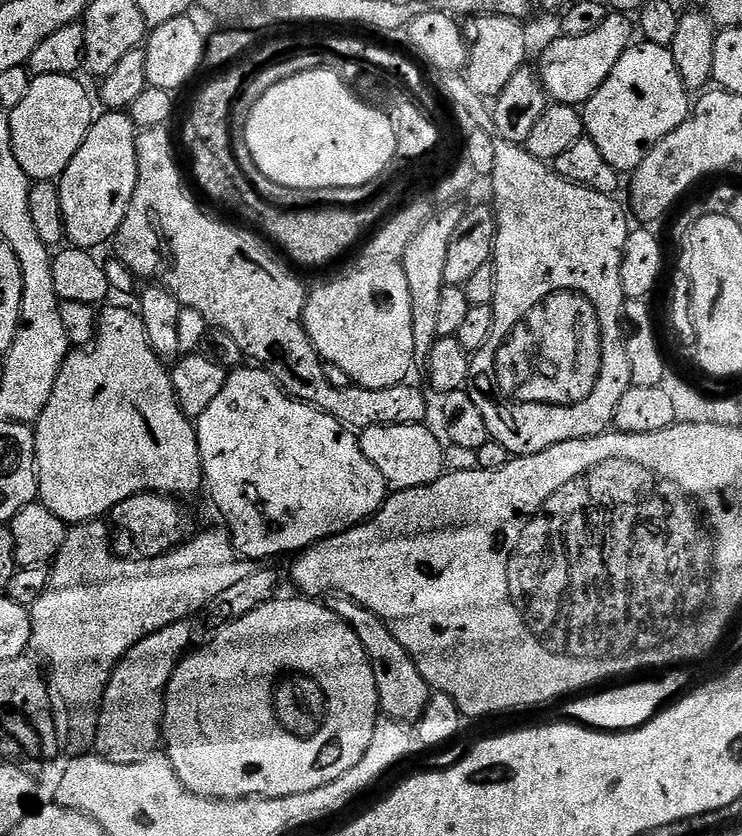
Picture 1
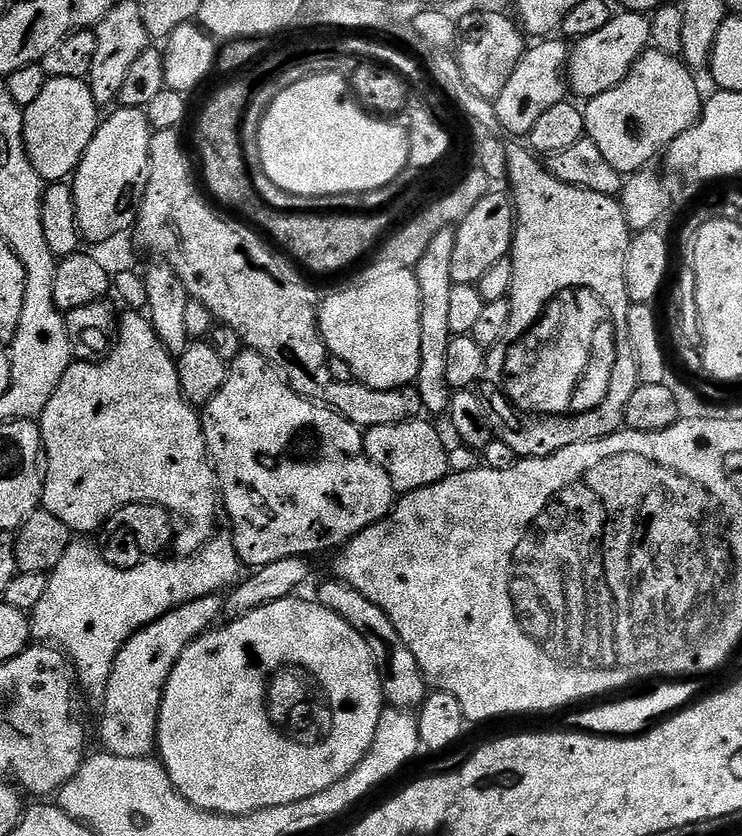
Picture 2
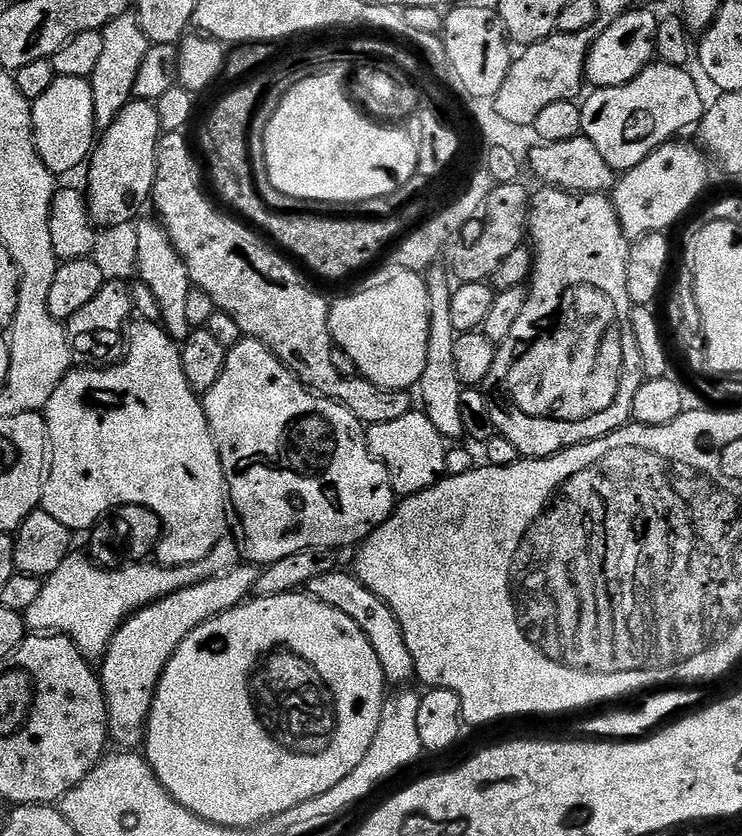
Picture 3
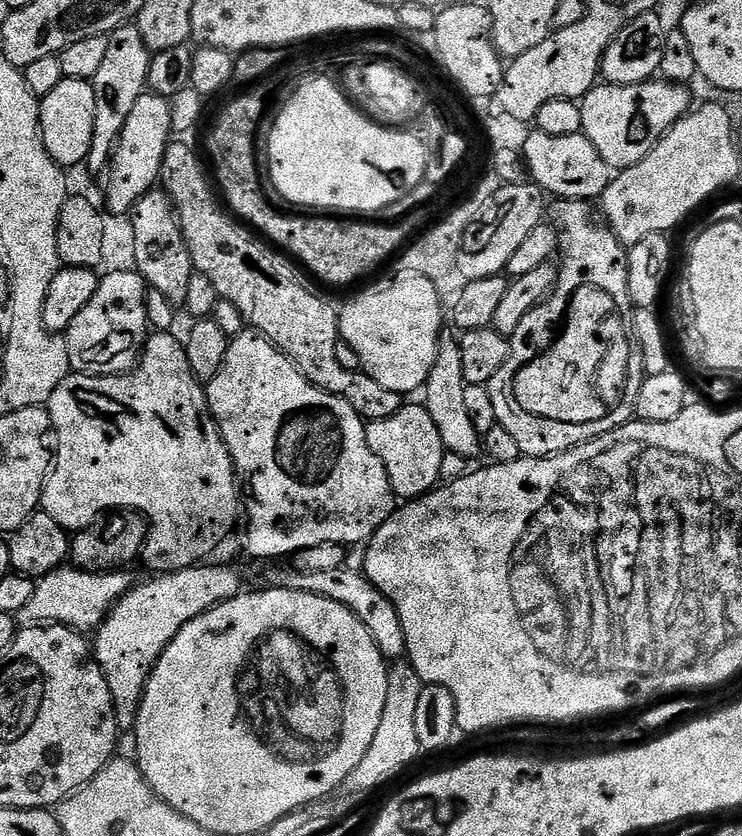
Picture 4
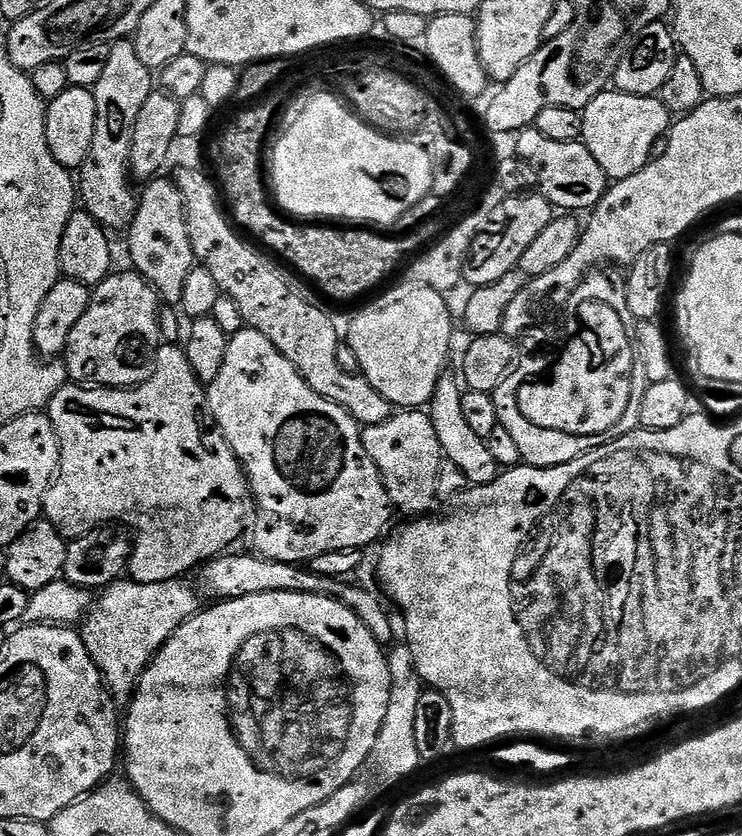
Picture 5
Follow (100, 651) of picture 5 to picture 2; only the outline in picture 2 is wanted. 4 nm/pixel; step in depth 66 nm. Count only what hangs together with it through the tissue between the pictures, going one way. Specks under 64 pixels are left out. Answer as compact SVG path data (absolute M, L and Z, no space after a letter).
M203 596L170 610L124 643L122 650L118 650L118 658L114 658L110 682L102 697L104 709L100 712L100 740L104 743L101 744L103 751L122 758L142 760L151 753L148 751L156 748L156 727L166 682L186 646L209 631L221 616L221 597Z

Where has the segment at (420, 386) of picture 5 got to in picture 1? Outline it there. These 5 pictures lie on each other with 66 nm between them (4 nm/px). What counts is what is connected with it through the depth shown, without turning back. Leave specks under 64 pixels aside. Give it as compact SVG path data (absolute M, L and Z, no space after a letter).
M368 264L361 272L352 272L349 276L342 277L341 280L332 280L329 284L322 285L316 293L313 291L309 295L308 303L304 306L304 328L308 331L308 337L314 342L320 359L325 364L339 366L345 374L350 374L353 385L358 388L386 390L398 386L409 379L408 371L411 370L412 364L417 363L416 347L414 346L414 314L410 306L410 285L406 282L406 274L400 264Z

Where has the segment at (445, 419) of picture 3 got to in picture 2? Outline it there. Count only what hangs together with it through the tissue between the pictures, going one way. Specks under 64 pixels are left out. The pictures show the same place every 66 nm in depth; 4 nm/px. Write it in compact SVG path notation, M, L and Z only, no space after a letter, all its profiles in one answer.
M452 228L439 232L414 269L418 278L418 294L422 310L422 354L418 366L418 378L414 386L424 403L424 412L428 414L447 413L450 399L450 389L446 382L446 350L453 337L450 330L449 307L450 290L453 285L450 278L450 262L454 258L455 237L456 233Z

